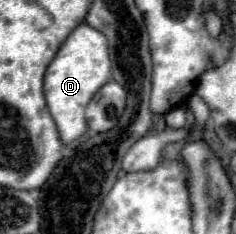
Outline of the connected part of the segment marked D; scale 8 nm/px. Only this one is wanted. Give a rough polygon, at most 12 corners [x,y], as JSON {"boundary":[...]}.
{"boundary":[[82,23],[44,77],[62,143],[86,131],[86,105],[110,81],[106,37]]}

